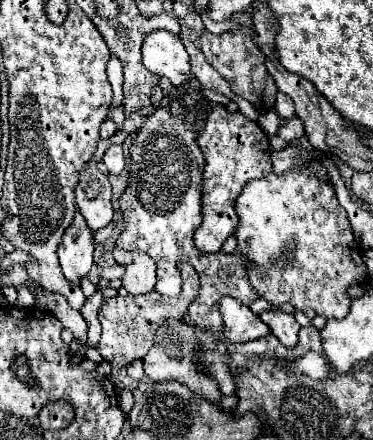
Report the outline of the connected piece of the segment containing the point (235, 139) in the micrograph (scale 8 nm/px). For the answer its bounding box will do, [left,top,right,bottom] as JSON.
[195,102,271,252]

